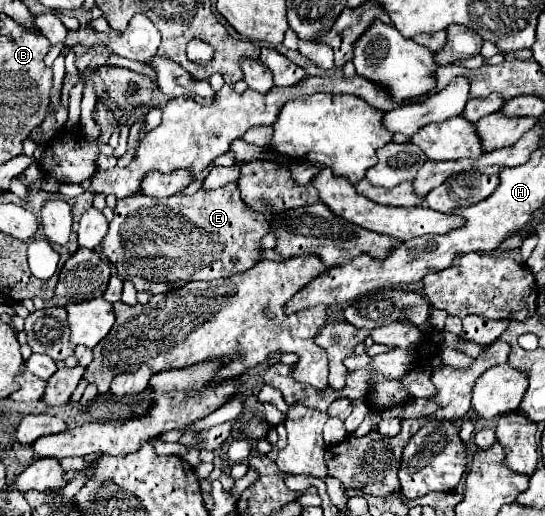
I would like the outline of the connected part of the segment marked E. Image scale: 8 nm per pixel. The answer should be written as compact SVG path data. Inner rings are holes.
M230 182L218 190L198 190L192 196L174 194L166 200L150 198L144 194L134 194L116 202L114 220L110 222L108 234L102 240L102 252L116 266L122 280L130 280L136 290L150 294L162 294L186 286L194 280L220 280L232 274L240 274L252 268L260 258L260 240L270 232L270 224L264 214L250 210L240 198L236 182Z

